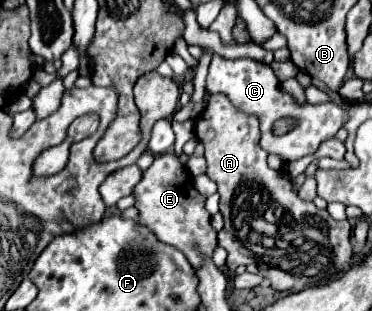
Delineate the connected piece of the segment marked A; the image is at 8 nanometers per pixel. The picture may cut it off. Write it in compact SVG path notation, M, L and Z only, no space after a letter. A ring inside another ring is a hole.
M212 95L208 107L196 119L196 139L204 143L206 151L206 175L218 183L220 213L224 215L224 229L218 233L218 245L228 251L226 267L234 273L240 265L254 263L262 277L278 291L302 291L310 285L310 273L328 279L330 271L344 271L352 261L350 223L336 221L328 211L320 211L314 203L302 201L294 191L292 183L282 171L274 171L266 163L266 151L260 147L260 123L256 115L238 111L226 95Z

